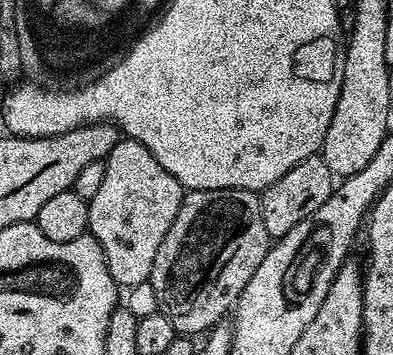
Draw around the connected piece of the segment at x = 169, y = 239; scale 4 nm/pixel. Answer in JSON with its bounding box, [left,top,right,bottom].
[148,189,270,337]

